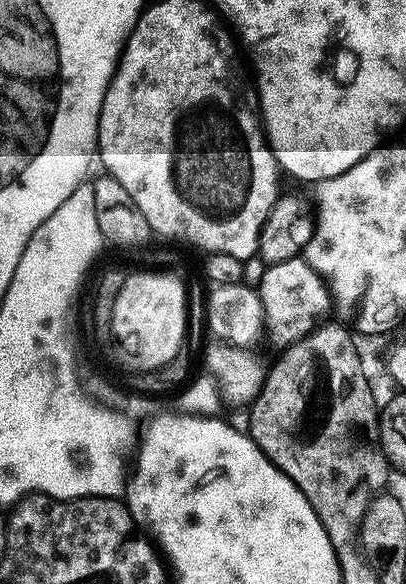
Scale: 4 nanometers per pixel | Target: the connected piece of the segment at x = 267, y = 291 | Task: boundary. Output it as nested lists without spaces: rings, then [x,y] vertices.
[[[305,258],[271,264],[265,271],[262,285],[257,285],[256,288],[259,298],[262,299],[265,327],[269,331],[271,328],[282,344],[305,341],[327,319],[325,316],[329,314],[330,308],[332,312],[332,297],[326,281]]]

